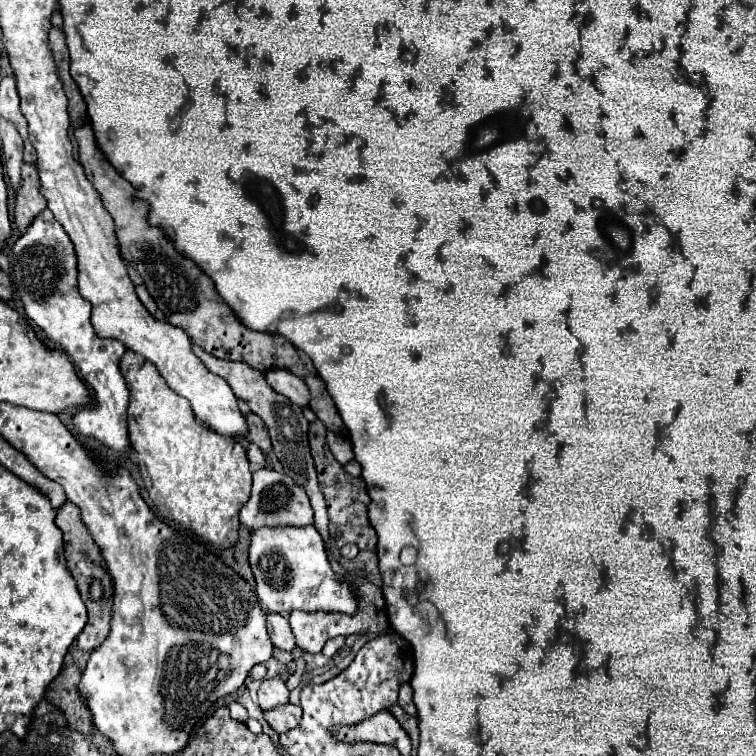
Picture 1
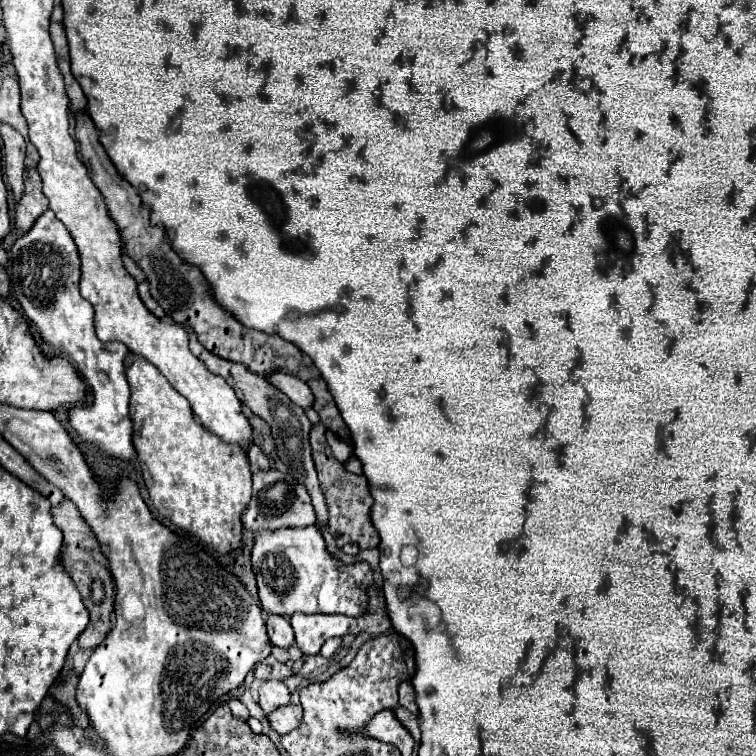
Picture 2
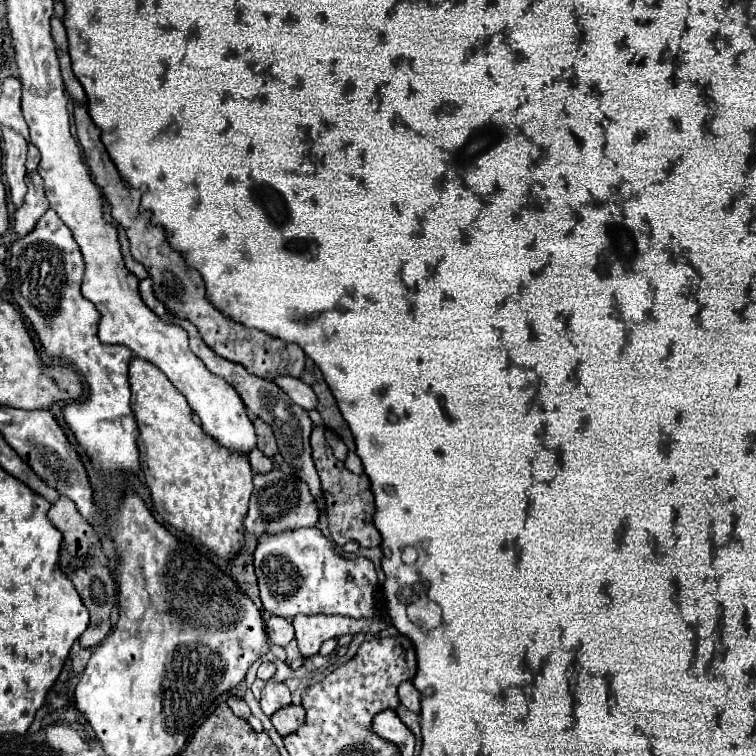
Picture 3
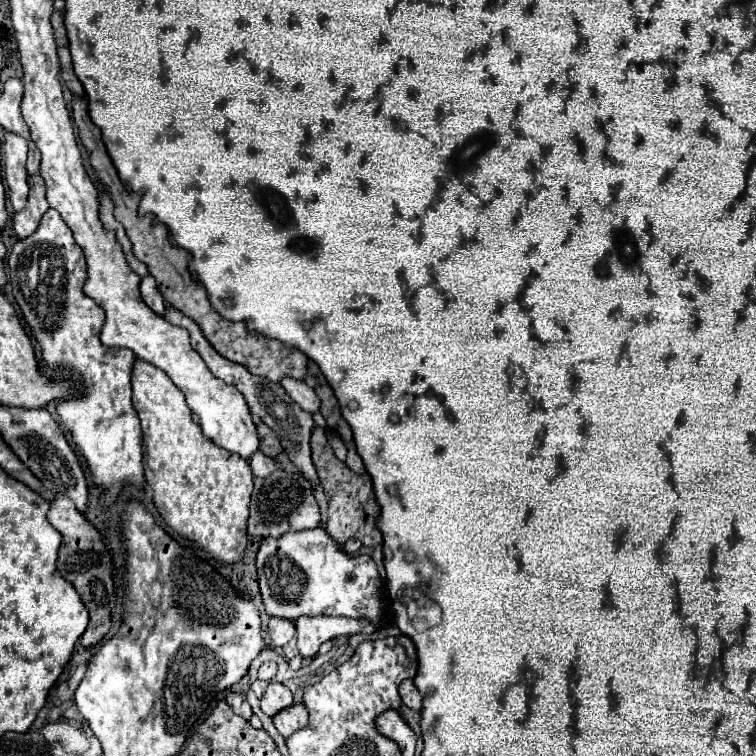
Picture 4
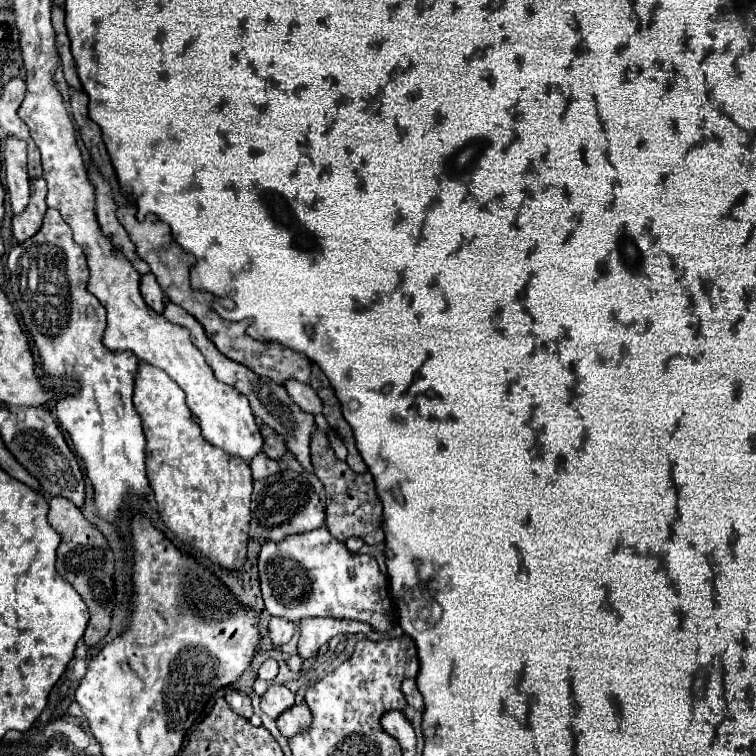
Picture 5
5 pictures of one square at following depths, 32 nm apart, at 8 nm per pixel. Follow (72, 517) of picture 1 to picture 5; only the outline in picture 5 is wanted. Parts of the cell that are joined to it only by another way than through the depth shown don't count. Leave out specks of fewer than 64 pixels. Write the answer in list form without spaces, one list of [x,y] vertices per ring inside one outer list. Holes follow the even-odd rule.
[[[60,496],[60,498],[50,500],[48,522],[62,536],[62,542],[58,546],[56,570],[64,580],[68,580],[76,588],[76,592],[82,596],[82,600],[86,602],[86,606],[90,610],[90,622],[88,622],[82,642],[86,646],[94,646],[108,634],[110,620],[112,620],[112,608],[114,608],[114,582],[112,582],[114,554],[112,554],[112,548],[108,546],[102,532],[98,528],[94,528],[68,498]]]

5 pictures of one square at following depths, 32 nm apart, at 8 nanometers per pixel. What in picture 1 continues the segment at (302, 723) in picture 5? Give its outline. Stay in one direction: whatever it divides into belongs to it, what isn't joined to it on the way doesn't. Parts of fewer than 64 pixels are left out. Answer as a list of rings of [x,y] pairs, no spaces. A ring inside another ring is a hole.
[[[284,704],[280,708],[272,708],[270,712],[264,712],[264,720],[278,734],[282,734],[282,732],[298,726],[300,718],[302,718],[302,708],[294,706],[294,704]]]

